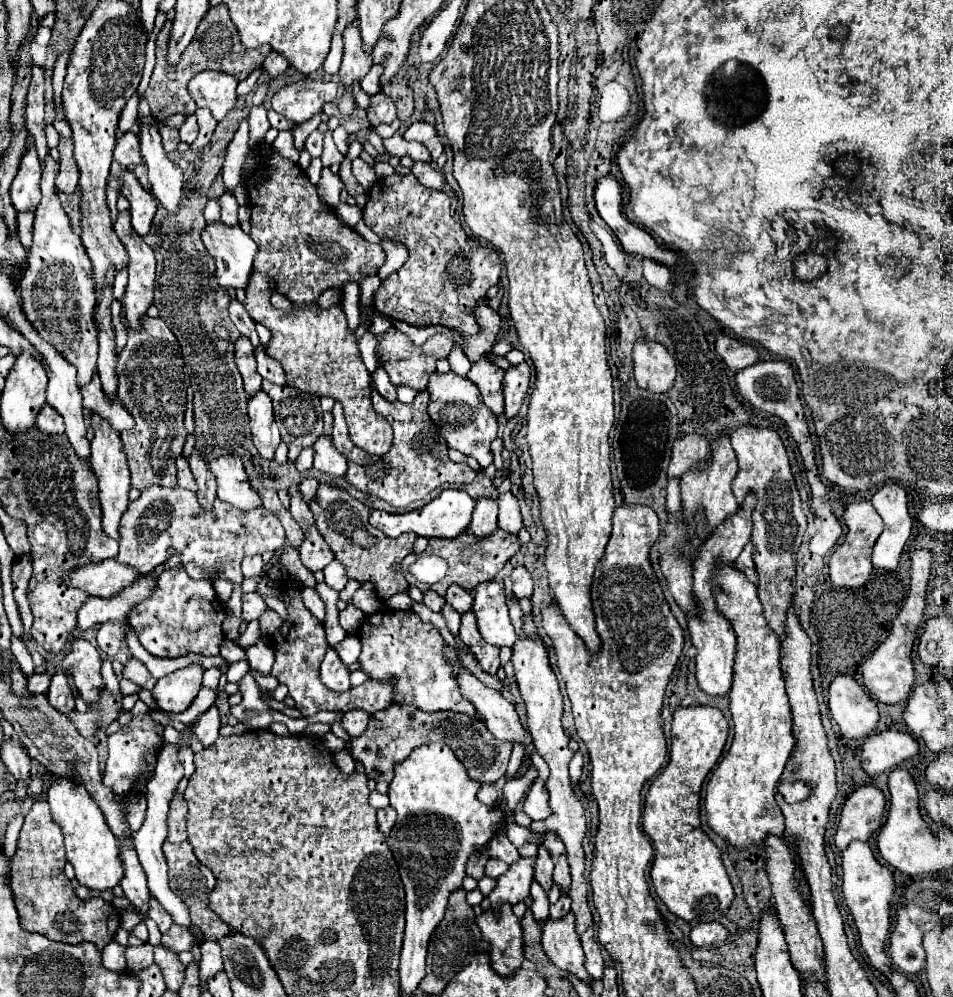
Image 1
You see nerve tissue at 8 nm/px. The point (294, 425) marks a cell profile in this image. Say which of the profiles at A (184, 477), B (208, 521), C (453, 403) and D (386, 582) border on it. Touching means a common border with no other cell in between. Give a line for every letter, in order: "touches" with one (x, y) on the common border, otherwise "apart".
A: apart
B: apart
C: apart
D: apart

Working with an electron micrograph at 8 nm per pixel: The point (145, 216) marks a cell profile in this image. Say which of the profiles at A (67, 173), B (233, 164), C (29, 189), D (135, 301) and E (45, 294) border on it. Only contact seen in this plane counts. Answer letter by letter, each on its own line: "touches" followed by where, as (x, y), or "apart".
A: apart
B: apart
C: apart
D: touches (132, 225)
E: apart

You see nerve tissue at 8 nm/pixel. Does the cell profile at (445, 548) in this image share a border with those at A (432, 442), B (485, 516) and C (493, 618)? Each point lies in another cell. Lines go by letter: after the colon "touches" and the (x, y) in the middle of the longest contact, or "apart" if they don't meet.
A: apart
B: touches (481, 537)
C: touches (483, 582)

